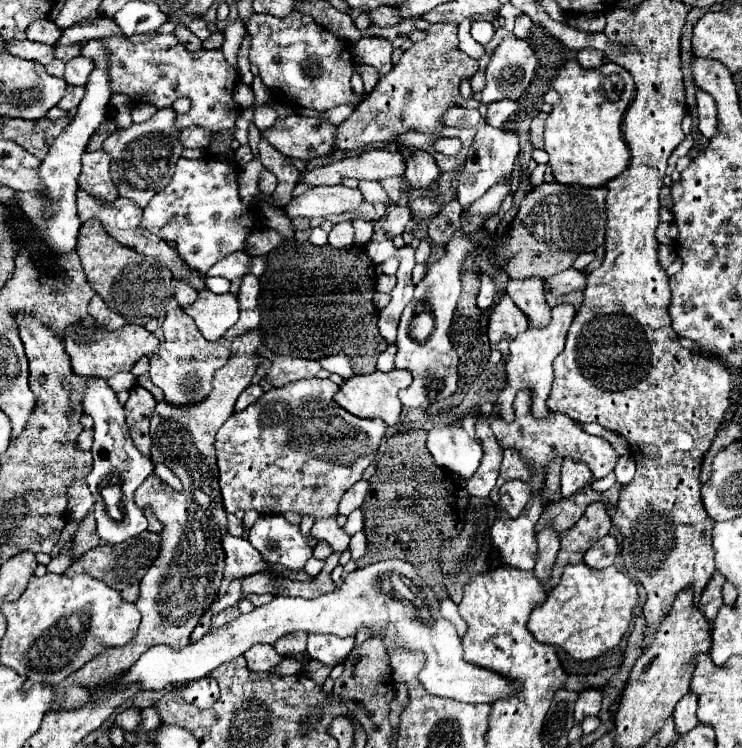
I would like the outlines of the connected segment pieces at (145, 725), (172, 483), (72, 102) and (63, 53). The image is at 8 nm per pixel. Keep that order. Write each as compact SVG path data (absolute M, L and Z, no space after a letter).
M155 707L142 710L141 729L149 732L157 729L161 725L160 713Z
M158 464L156 470L154 470L154 474L156 474L164 484L168 484L170 488L174 488L174 490L178 490L178 492L184 490L184 488L182 488L182 482L176 478L176 474L174 474L172 470L168 470L164 464Z
M68 86L64 98L58 102L58 108L70 112L72 108L76 108L80 104L80 100L84 98L84 92L86 92L84 86Z
M72 44L72 46L58 46L54 54L56 54L56 58L60 58L60 60L68 62L68 60L72 60L72 58L80 56L80 50L82 50L82 46L80 46L80 44Z

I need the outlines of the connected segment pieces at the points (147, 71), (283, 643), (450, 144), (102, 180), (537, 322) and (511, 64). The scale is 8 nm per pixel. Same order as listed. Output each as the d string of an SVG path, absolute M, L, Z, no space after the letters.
M174 34L154 36L148 42L132 44L124 36L102 38L112 52L112 90L116 94L128 94L134 102L148 102L156 108L168 108L178 98L190 98L190 112L176 118L176 129L190 126L212 128L214 132L234 128L240 106L234 102L234 90L238 74L226 62L222 50L196 50L188 52Z
M294 632L294 634L288 634L280 640L276 640L274 648L282 656L288 652L290 654L302 654L302 652L306 652L306 632Z
M442 138L442 140L434 142L434 148L436 148L436 152L442 152L446 156L456 156L460 152L462 144L456 138Z
M104 150L84 152L82 156L82 172L78 176L78 186L100 202L114 202L118 198L116 186L110 178L110 162L112 156Z
M508 280L506 288L508 296L516 302L516 306L526 314L528 324L536 328L544 328L550 324L550 306L544 298L544 282L542 280Z
M506 36L498 48L494 50L492 58L490 58L490 64L486 68L486 88L482 90L482 102L484 104L490 104L490 102L498 102L498 100L518 100L524 90L528 88L534 72L536 72L536 66L538 66L538 58L534 54L534 50L530 48L528 40L522 40L522 38L516 38L516 36Z

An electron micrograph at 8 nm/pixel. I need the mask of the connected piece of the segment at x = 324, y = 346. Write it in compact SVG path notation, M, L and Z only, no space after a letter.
M284 240L280 246L266 254L266 272L260 276L260 330L266 338L266 346L274 354L318 360L322 356L344 352L350 358L356 374L368 374L376 370L378 354L388 348L388 342L378 334L376 316L378 308L372 304L376 288L376 270L366 246L350 246L336 250L330 244L314 246L310 242Z

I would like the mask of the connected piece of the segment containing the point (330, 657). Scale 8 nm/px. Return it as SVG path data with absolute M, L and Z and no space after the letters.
M310 634L308 636L308 656L320 660L322 664L342 662L354 648L354 638L338 638L332 634Z

